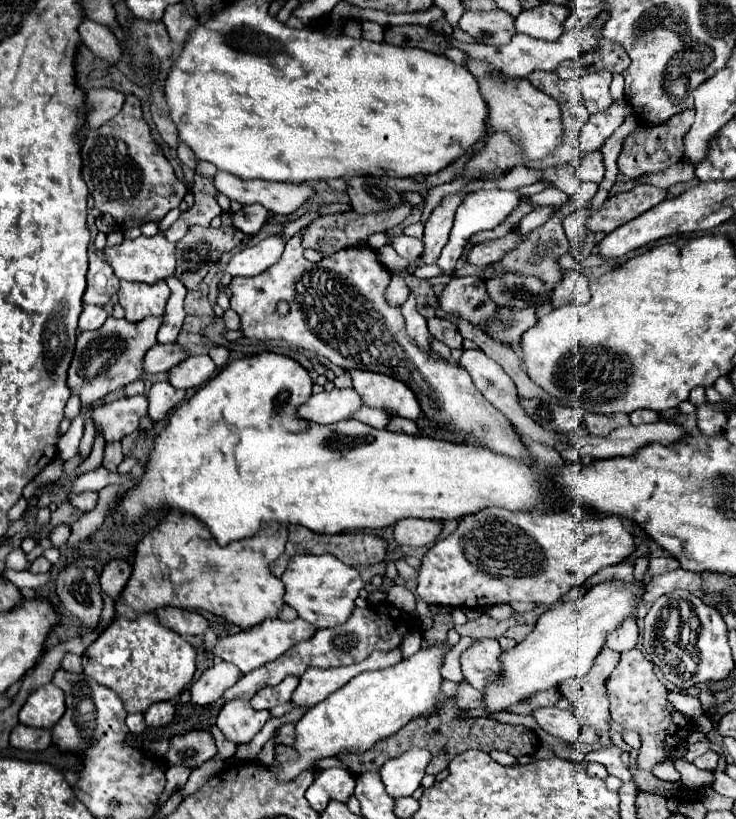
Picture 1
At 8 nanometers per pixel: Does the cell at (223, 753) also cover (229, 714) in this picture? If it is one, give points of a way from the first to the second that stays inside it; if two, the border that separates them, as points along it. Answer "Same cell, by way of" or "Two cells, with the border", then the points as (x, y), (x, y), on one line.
Two cells, with the border (215, 724), (217, 725), (217, 728), (220, 729), (220, 731), (224, 734), (224, 737), (228, 741), (235, 743), (237, 746)

